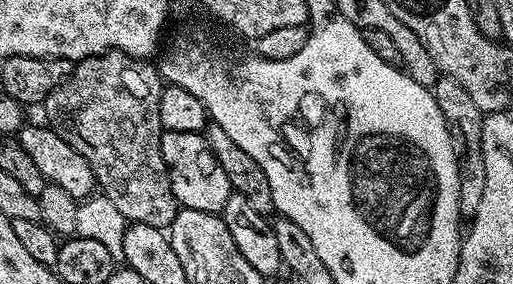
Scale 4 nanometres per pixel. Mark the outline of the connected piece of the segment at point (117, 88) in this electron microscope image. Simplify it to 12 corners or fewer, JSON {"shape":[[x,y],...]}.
{"shape":[[80,59],[41,104],[128,221],[170,228],[154,62]]}

